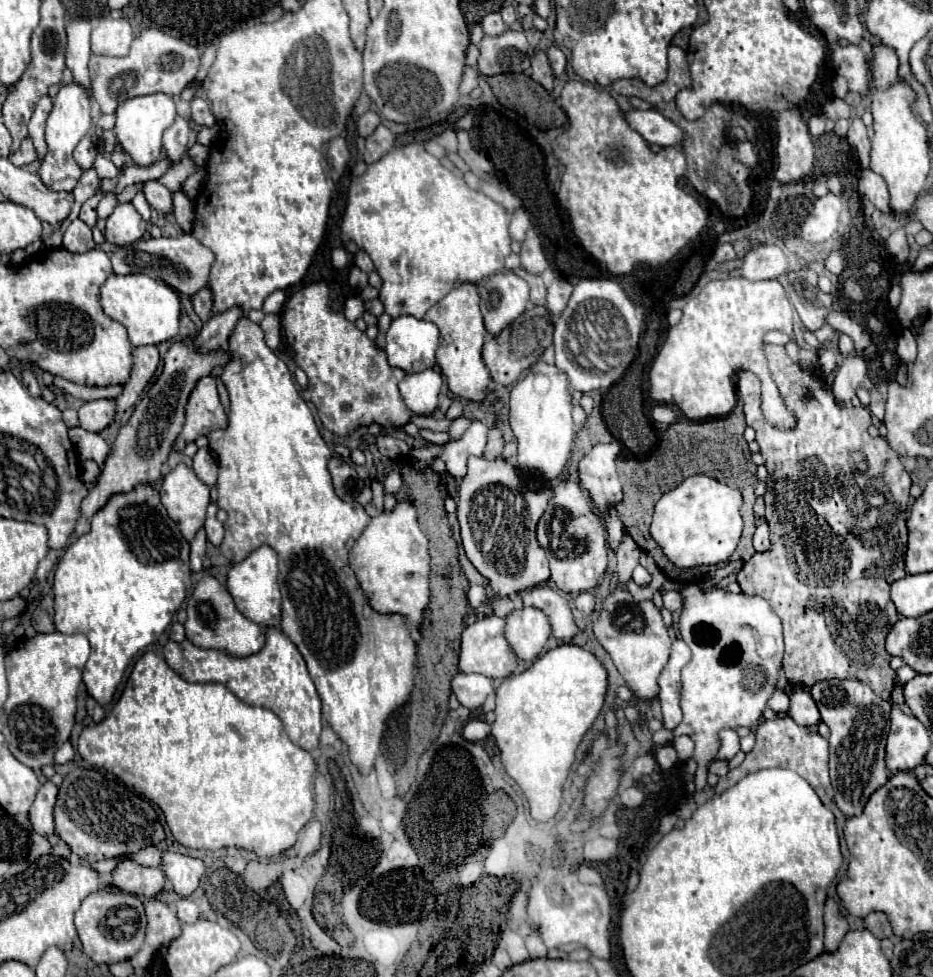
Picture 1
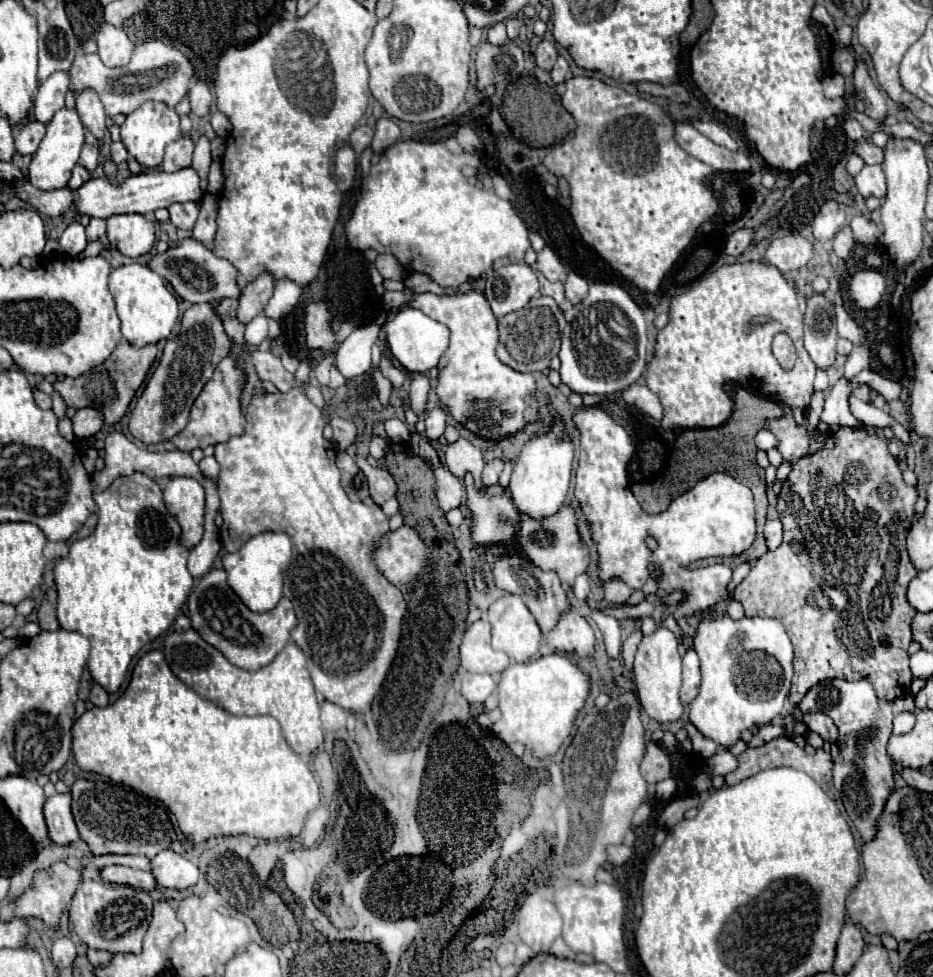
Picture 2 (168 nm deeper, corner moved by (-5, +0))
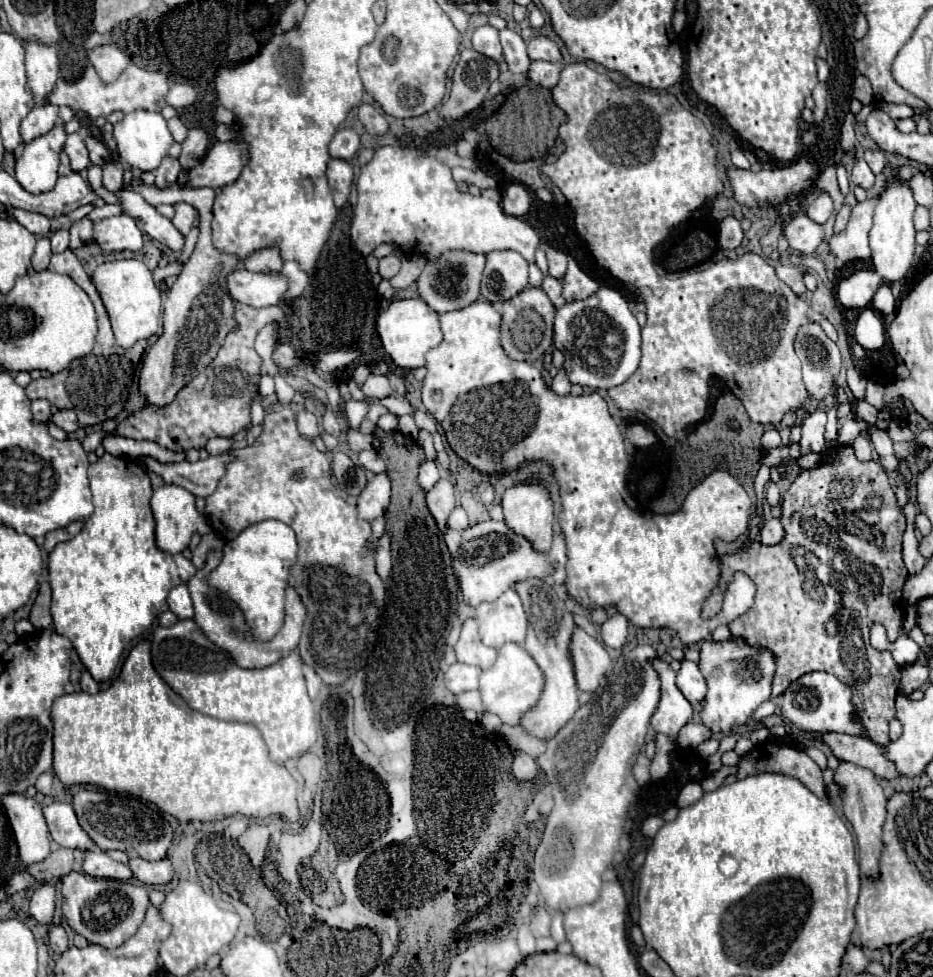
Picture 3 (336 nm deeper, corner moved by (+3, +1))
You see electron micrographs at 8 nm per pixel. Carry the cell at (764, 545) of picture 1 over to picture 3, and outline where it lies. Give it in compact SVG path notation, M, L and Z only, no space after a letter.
M767 520L761 528L761 538L759 540L761 540L761 544L769 546L769 544L781 542L783 536L785 536L785 530L783 530L781 522L779 520Z

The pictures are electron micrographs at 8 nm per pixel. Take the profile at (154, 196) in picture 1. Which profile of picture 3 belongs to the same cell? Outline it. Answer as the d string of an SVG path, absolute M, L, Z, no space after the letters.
M185 202L175 204L175 216L171 218L171 222L183 236L189 234L193 220L195 220L195 208L191 204L185 204Z

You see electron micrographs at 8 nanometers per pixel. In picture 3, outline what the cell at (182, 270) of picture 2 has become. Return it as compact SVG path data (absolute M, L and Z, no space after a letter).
M245 268L233 270L227 278L229 296L235 302L243 302L255 308L273 306L287 290L287 280L281 274L259 274Z

